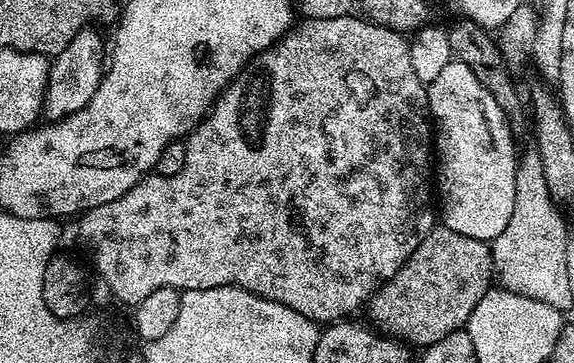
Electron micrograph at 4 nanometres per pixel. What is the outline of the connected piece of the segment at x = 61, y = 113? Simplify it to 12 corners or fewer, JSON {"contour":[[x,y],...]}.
{"contour":[[78,31],[48,66],[43,116],[74,115],[106,72],[106,41]]}

